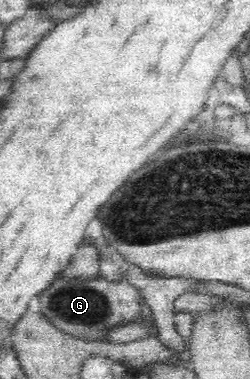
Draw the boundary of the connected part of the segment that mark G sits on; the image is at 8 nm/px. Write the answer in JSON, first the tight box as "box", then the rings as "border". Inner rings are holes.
{"box":[34,273,141,342],"border":[[[59,273],[34,300],[35,307],[57,329],[81,340],[107,342],[106,335],[114,327],[141,318],[141,292],[127,280],[119,283],[107,281],[100,273],[95,277],[65,277]]]}

